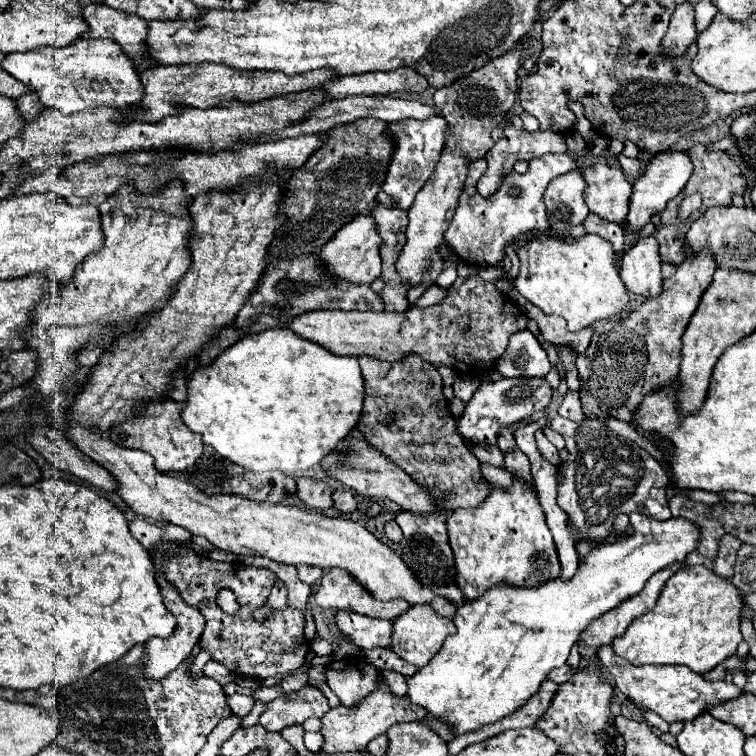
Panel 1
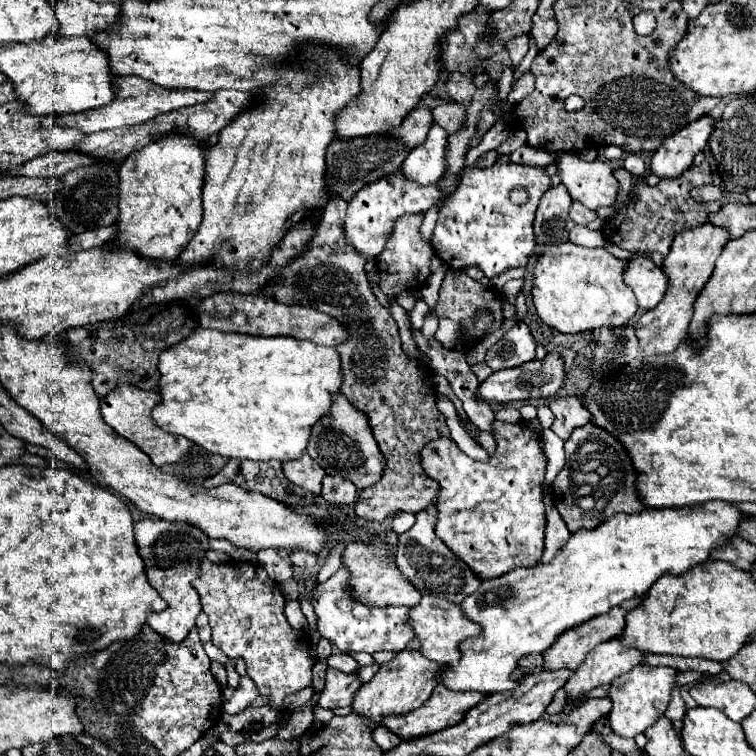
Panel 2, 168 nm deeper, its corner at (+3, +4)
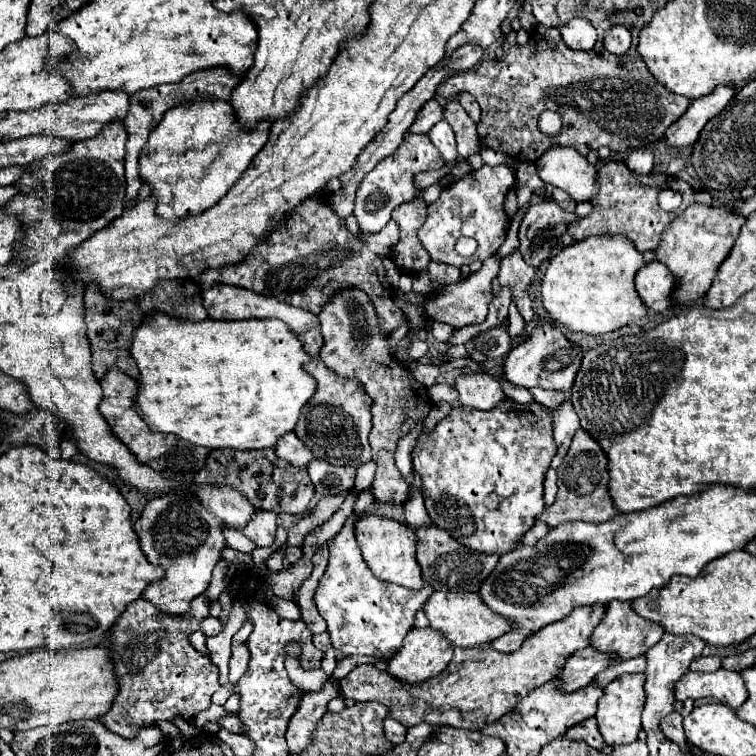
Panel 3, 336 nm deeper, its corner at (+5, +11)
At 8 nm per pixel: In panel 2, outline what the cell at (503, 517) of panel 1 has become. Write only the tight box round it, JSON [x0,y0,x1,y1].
[421,422,547,580]

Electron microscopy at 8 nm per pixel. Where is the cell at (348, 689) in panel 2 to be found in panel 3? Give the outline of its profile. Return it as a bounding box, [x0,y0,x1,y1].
[287,681,339,753]

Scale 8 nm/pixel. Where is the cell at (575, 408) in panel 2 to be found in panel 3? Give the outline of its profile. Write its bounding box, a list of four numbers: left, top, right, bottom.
[551,401,579,469]

